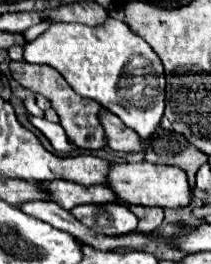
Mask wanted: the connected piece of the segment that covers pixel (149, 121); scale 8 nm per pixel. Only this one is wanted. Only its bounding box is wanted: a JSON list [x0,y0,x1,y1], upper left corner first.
[23,18,165,140]

